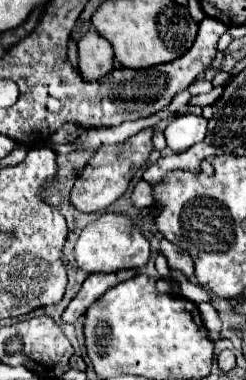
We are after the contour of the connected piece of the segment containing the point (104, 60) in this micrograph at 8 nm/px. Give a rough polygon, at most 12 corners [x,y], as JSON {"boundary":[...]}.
{"boundary":[[89,30],[79,40],[79,72],[101,80],[115,68],[111,44]]}

